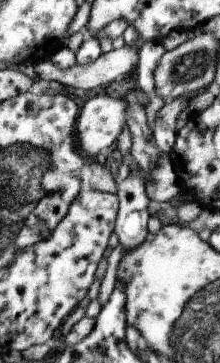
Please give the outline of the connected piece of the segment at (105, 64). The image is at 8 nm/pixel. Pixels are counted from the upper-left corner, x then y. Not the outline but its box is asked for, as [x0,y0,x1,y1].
[35,47,139,90]

